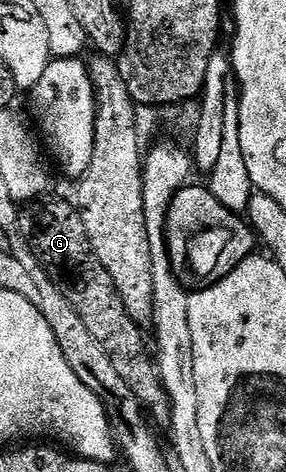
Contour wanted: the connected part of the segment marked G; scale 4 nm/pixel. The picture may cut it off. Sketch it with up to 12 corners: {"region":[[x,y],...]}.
{"region":[[74,202],[22,208],[33,257],[156,428],[171,402]]}

